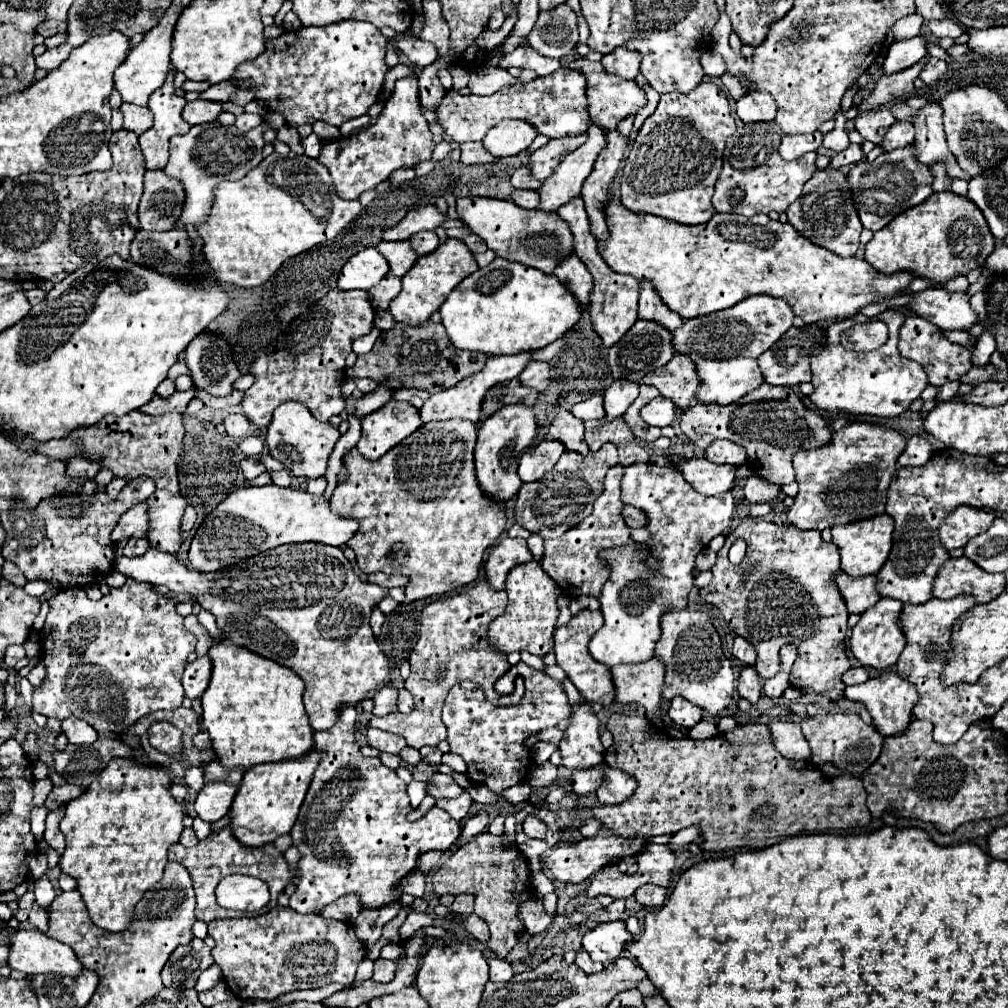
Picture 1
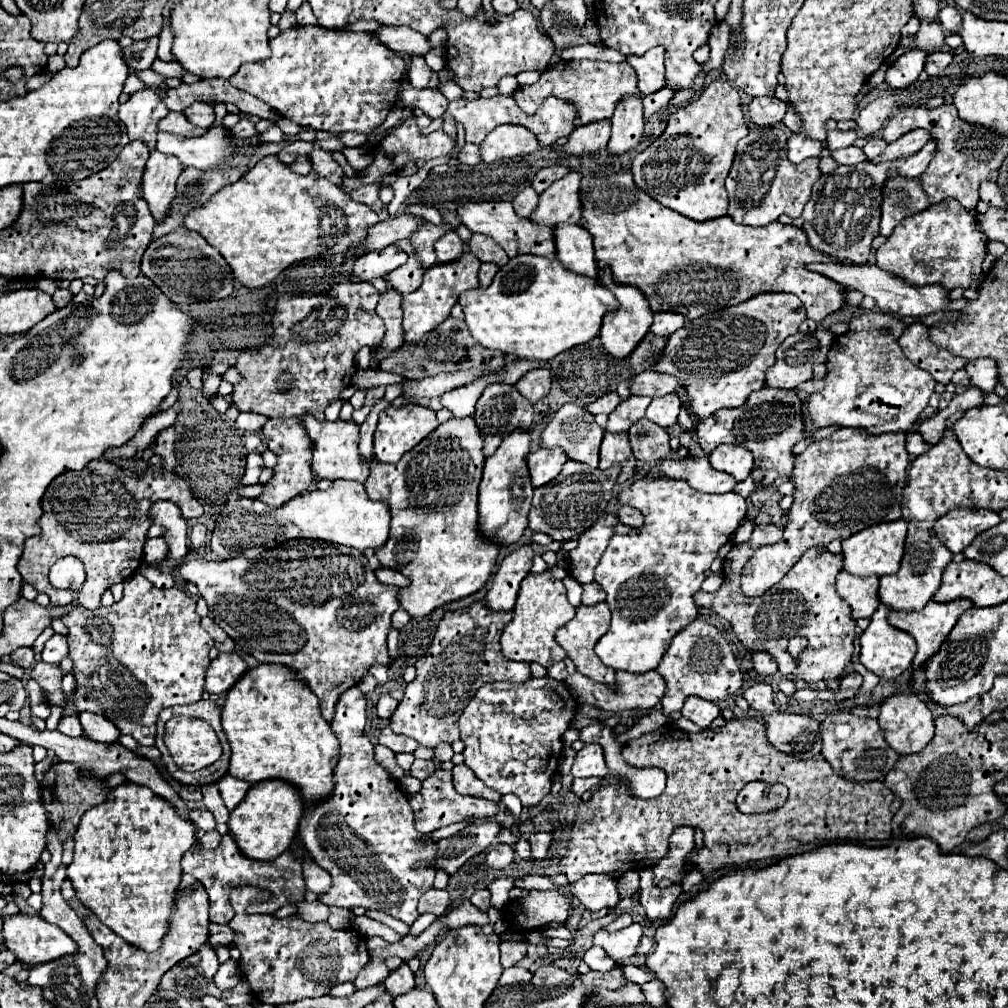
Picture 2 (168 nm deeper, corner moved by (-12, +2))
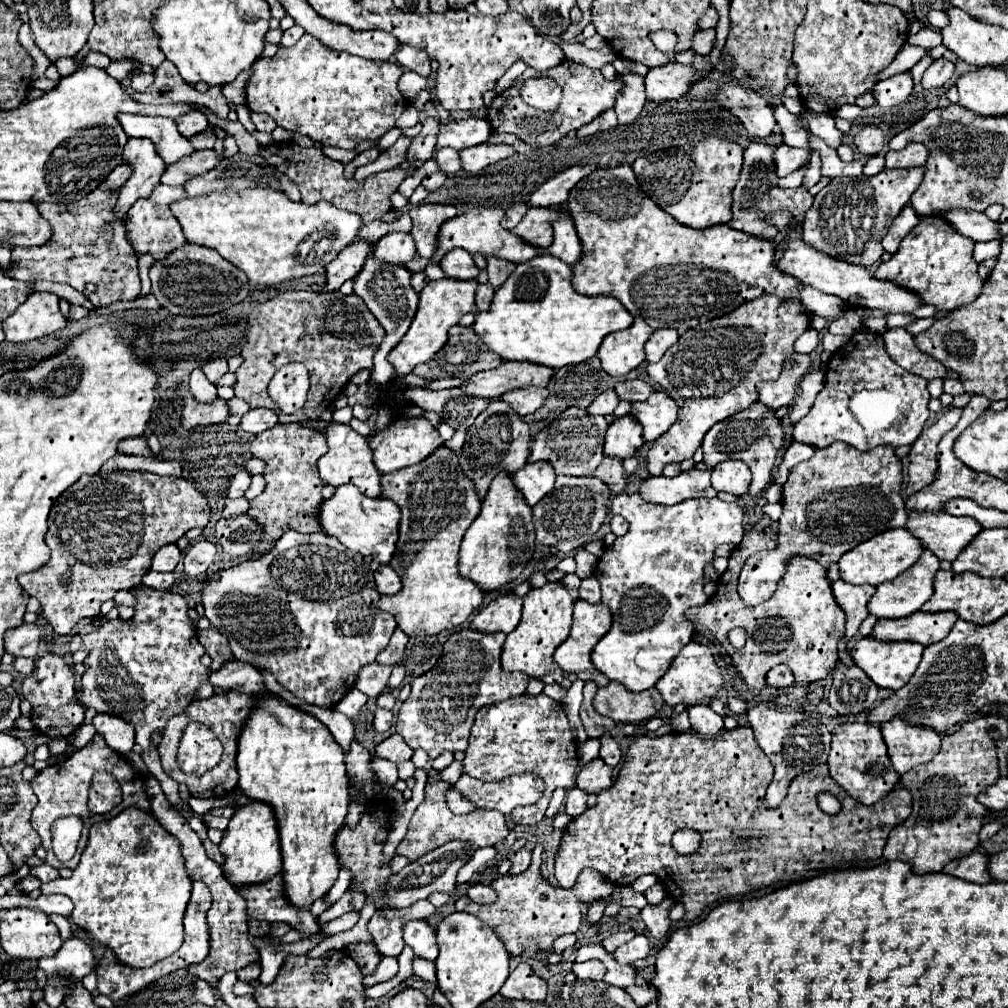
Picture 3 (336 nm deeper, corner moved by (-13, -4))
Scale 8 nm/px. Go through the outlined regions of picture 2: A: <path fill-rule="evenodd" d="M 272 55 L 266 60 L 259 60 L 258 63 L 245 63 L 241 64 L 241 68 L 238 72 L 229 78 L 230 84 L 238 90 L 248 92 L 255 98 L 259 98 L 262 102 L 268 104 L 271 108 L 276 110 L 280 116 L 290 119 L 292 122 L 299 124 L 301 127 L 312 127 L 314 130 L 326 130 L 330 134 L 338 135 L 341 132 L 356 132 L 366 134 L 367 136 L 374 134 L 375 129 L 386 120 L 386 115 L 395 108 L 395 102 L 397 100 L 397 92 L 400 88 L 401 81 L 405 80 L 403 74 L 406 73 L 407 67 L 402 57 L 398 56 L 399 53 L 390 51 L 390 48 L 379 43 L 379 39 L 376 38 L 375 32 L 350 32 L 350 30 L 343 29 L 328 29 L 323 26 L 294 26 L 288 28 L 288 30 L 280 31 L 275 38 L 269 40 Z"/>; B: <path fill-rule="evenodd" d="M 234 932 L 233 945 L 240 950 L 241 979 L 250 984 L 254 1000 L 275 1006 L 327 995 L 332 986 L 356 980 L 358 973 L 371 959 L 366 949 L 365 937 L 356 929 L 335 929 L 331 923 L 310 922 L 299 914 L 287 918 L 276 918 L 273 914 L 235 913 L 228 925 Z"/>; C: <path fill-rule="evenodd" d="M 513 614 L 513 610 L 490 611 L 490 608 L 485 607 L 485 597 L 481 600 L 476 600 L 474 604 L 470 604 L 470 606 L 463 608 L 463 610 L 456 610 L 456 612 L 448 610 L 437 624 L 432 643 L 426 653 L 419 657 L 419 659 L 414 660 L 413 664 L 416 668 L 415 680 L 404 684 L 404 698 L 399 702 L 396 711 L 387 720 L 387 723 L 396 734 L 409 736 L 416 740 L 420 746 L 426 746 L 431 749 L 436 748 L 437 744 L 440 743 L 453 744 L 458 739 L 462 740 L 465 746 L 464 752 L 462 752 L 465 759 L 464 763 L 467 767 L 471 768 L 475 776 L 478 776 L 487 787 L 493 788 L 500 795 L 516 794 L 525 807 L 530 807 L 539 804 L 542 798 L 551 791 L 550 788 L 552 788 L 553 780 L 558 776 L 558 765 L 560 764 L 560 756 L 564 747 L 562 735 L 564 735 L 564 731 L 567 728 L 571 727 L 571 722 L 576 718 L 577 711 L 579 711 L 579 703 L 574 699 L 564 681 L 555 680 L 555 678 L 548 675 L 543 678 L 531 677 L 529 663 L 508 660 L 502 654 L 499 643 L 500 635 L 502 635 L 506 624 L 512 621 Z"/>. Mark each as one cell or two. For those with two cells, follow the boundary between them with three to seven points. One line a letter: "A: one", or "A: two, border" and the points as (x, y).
A: one
B: one
C: two, border (530, 678), (517, 683), (484, 683), (458, 716), (459, 738)

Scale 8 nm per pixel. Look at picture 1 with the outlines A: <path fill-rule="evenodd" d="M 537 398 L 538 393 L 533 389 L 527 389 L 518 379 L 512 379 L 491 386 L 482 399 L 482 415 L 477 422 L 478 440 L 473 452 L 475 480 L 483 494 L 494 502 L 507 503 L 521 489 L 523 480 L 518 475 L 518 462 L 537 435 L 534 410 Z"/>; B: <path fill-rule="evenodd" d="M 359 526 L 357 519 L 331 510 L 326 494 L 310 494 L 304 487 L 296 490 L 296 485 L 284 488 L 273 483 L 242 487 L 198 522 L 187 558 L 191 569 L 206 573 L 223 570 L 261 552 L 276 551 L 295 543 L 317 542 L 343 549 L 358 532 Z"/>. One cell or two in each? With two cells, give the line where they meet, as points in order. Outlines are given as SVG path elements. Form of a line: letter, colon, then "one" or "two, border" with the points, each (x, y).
A: two, border (533, 407), (518, 402), (504, 405), (487, 417), (479, 427)
B: one

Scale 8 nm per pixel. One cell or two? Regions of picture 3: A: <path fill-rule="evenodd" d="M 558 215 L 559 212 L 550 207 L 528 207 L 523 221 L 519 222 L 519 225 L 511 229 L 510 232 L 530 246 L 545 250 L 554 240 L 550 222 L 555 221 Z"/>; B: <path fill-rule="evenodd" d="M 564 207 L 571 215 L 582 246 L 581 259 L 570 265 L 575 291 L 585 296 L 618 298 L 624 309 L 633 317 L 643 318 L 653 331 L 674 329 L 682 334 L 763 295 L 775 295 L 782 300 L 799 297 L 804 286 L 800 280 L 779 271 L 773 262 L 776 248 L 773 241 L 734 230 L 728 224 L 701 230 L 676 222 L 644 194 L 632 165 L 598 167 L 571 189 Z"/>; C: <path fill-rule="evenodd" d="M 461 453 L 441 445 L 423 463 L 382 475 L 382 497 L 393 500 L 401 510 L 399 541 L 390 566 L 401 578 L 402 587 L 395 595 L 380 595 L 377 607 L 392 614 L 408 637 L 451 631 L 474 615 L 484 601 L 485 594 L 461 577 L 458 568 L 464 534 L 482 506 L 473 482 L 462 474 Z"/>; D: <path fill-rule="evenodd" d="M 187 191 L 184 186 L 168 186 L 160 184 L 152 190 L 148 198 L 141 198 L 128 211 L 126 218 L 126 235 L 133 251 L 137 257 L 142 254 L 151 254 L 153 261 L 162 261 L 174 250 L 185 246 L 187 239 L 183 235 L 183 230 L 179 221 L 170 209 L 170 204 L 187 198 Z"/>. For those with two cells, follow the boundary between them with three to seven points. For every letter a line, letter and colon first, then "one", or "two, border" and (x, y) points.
A: one
B: one
C: one
D: one

